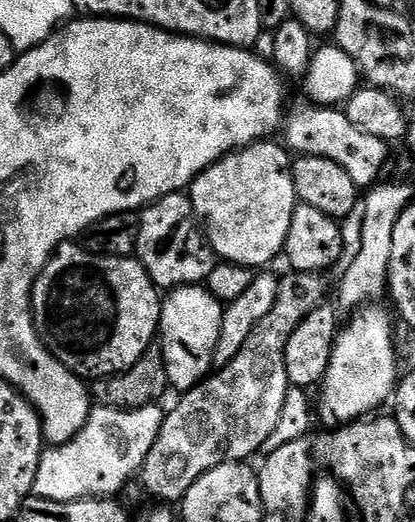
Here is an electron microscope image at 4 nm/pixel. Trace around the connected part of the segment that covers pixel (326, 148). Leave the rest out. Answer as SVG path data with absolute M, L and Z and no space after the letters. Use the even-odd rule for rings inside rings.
M305 105L294 115L289 115L284 126L285 145L298 156L324 156L328 160L336 160L336 164L340 164L340 168L344 168L360 188L373 187L383 177L382 169L390 158L391 147L388 143L370 136L368 132L362 132L356 124L352 124L352 120L348 120L345 109Z

